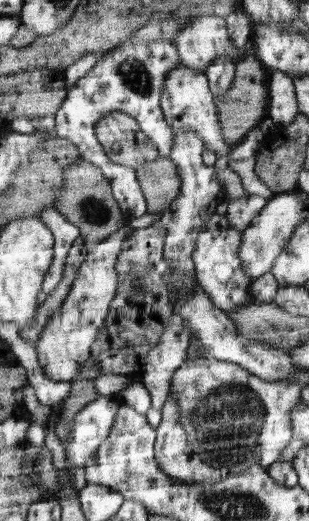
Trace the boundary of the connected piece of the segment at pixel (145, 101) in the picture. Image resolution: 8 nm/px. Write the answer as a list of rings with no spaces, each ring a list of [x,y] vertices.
[[[130,41],[124,42],[106,53],[98,55],[98,62],[87,71],[70,89],[69,98],[62,104],[62,108],[55,114],[55,130],[58,139],[68,139],[71,145],[76,145],[82,159],[97,167],[104,178],[110,182],[113,197],[117,200],[124,220],[126,218],[140,218],[148,212],[148,204],[144,199],[144,192],[136,177],[136,170],[125,167],[123,164],[114,164],[104,152],[96,135],[97,122],[113,112],[119,110],[136,119],[141,131],[157,146],[161,157],[168,157],[173,148],[173,129],[167,124],[161,109],[161,96],[167,76],[181,64],[181,57],[174,43],[170,41]]]

